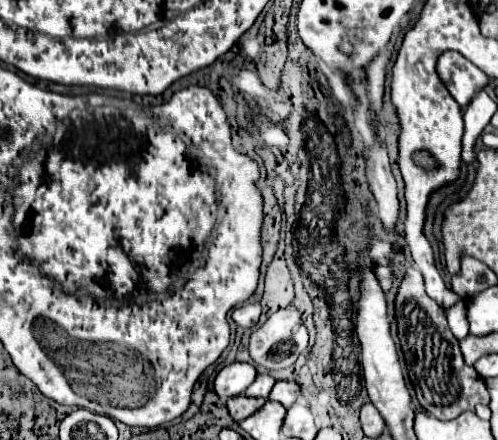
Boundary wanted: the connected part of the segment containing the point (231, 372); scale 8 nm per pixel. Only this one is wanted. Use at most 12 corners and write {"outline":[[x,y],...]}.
{"outline":[[234,362],[218,372],[214,388],[222,400],[254,382],[252,364]]}

